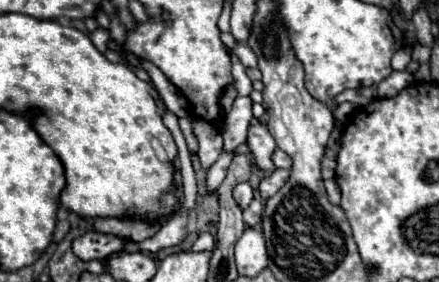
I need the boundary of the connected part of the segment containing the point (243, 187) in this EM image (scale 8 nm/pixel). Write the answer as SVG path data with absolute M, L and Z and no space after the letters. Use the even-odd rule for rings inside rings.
M244 181L244 183L238 183L238 185L234 187L232 195L234 195L236 203L240 205L240 209L246 209L248 203L252 201L252 187L250 187L250 183L246 183L246 181Z

